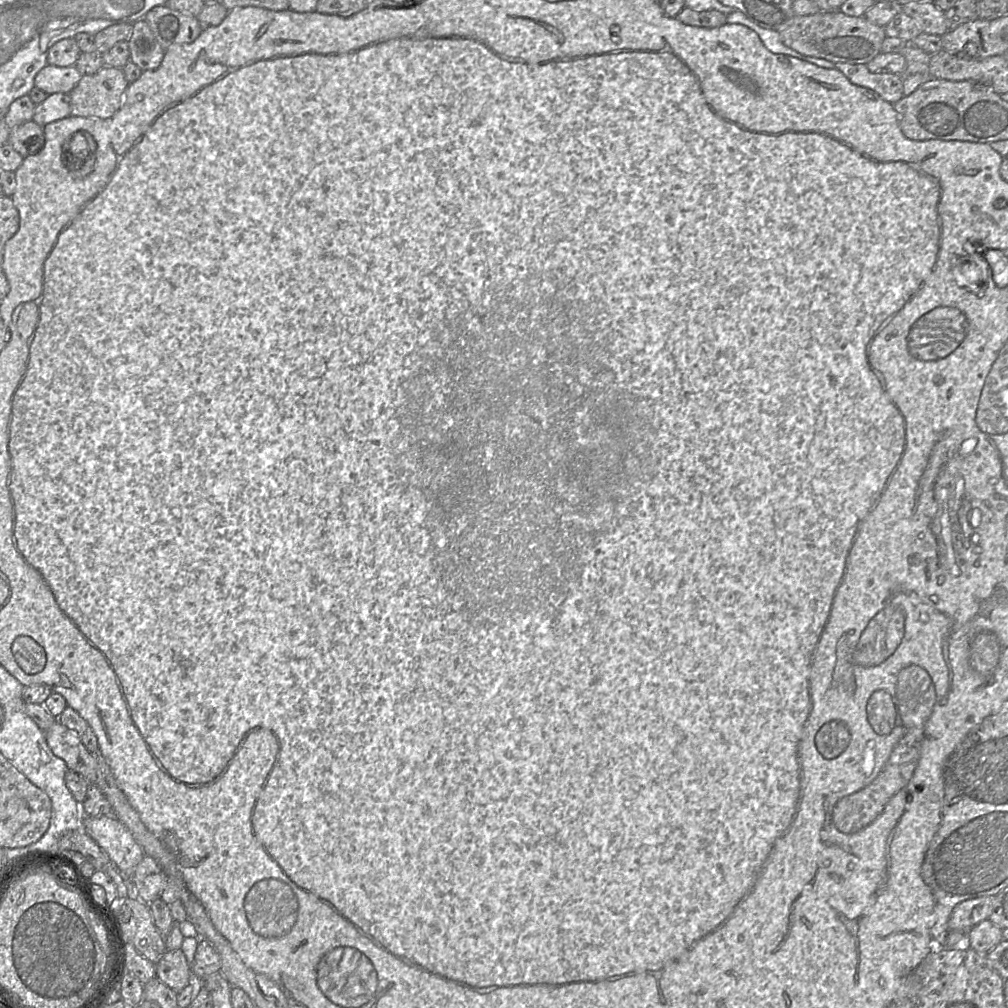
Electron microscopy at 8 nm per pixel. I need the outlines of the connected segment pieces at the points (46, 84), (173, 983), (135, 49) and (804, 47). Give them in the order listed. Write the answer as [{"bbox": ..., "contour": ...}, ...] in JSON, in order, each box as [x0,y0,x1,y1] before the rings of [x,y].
[{"bbox":[34,64,82,95],"contour":[[[47,64],[35,76],[34,84],[47,95],[70,93],[82,77],[75,65],[60,67]]]},{"bbox":[155,948,194,992],"contour":[[[181,948],[166,951],[155,964],[156,977],[175,992],[181,991],[194,981],[191,965]]]},{"bbox":[128,19,166,71],"contour":[[[139,19],[133,23],[133,31],[128,42],[130,60],[142,71],[159,67],[166,50],[157,41],[144,19]]]},{"bbox":[779,10,886,64],"contour":[[[839,10],[820,11],[813,15],[795,15],[790,24],[779,32],[787,47],[806,56],[833,63],[867,64],[881,52],[886,33],[883,27],[869,22],[864,16],[847,16]]]}]

